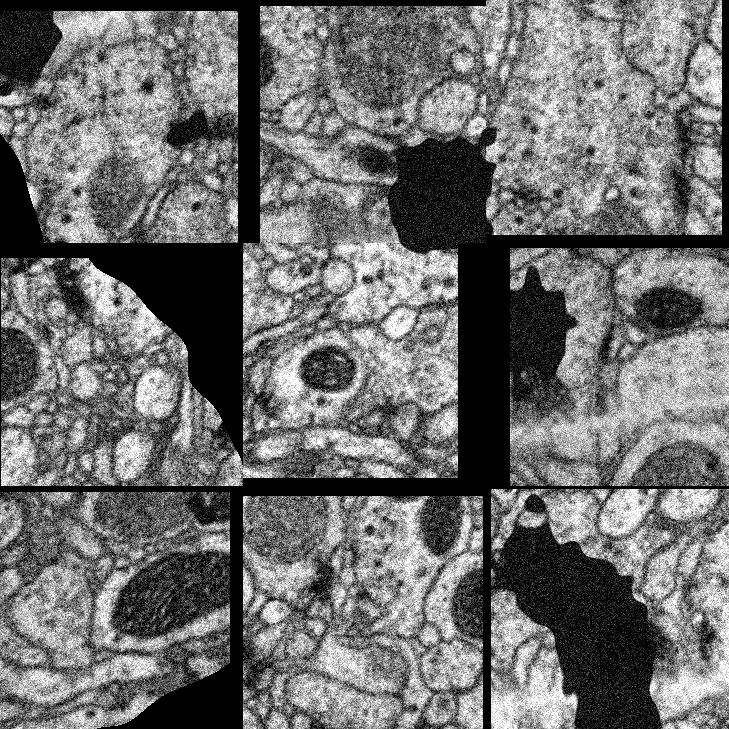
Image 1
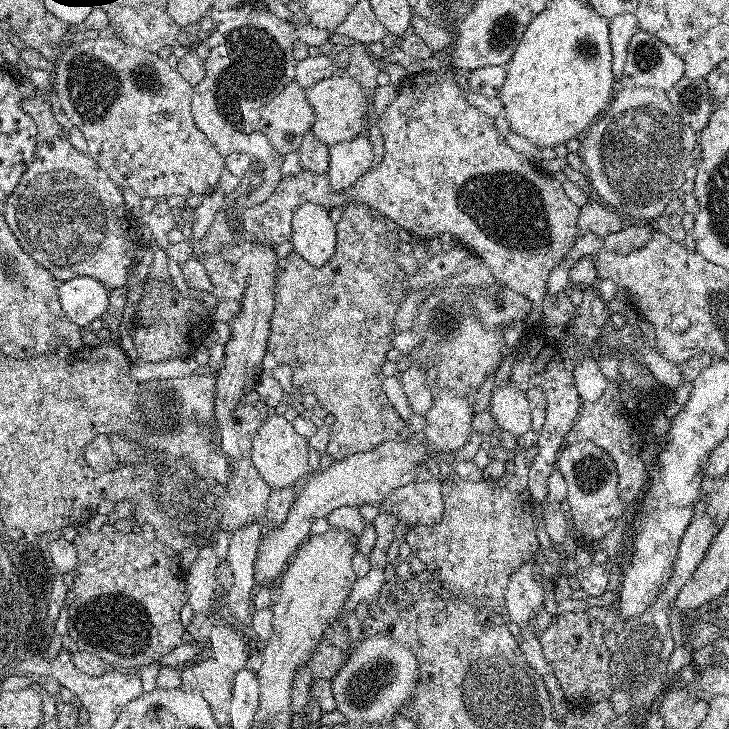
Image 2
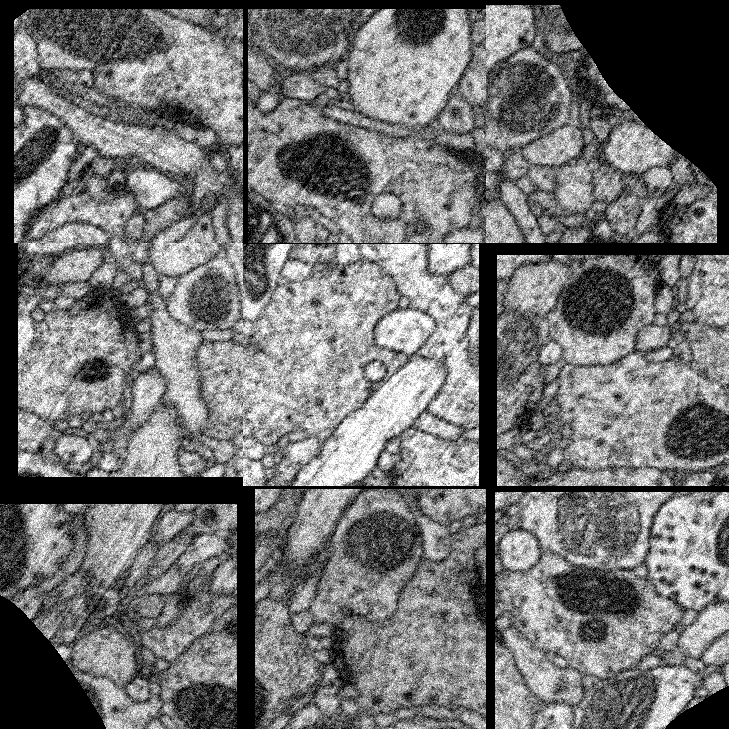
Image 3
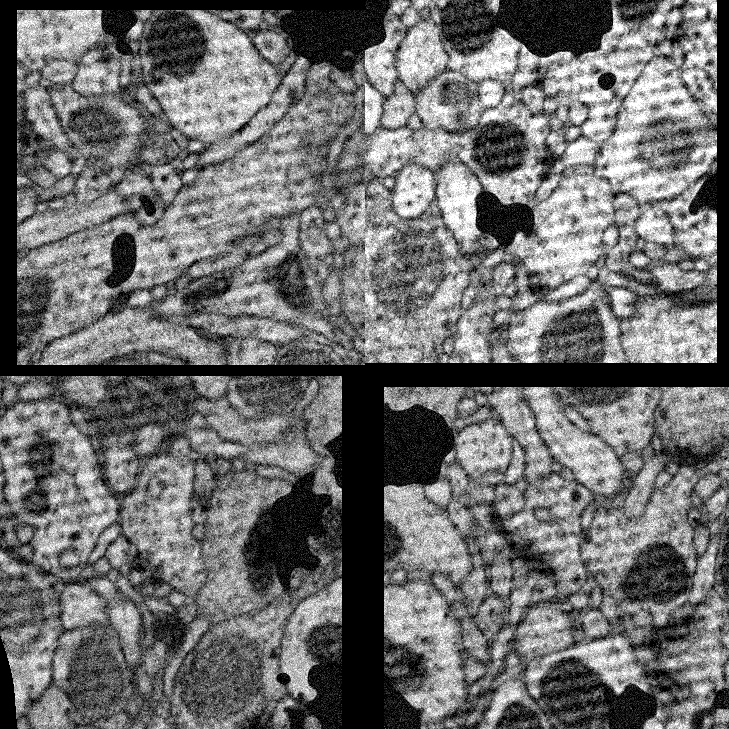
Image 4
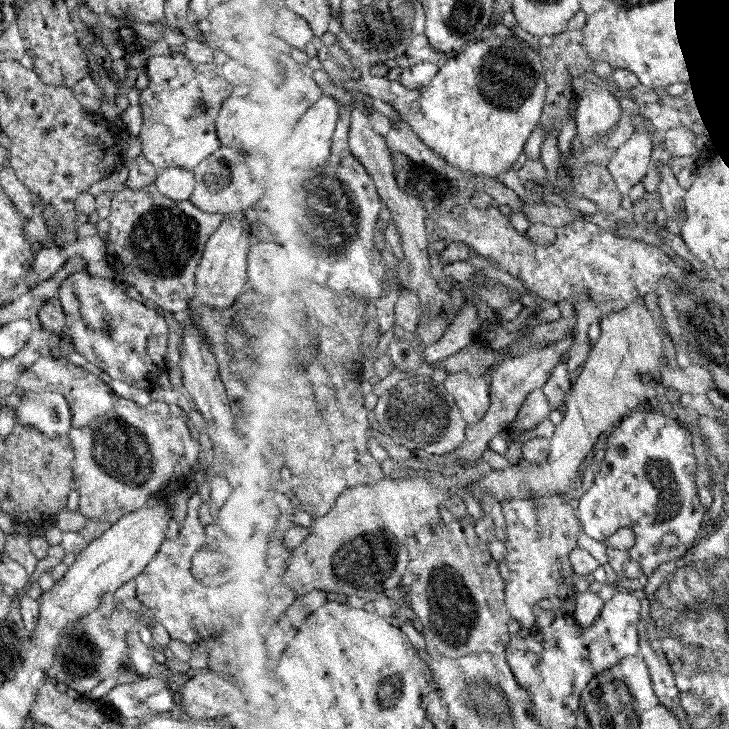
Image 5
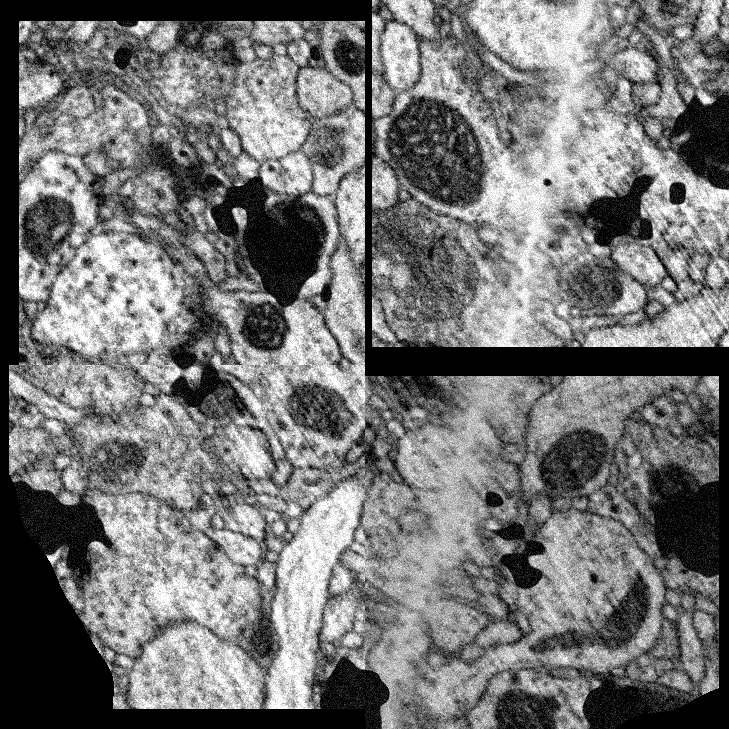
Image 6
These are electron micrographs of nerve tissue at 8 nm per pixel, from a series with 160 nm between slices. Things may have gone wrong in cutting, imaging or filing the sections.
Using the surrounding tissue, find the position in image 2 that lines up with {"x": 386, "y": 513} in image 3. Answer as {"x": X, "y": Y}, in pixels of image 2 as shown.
{"x": 182, "y": 393}

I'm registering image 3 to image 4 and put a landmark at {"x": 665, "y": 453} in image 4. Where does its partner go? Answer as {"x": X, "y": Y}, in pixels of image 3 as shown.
{"x": 340, "y": 645}

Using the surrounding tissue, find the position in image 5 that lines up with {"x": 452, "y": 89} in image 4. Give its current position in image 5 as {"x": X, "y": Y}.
{"x": 214, "y": 178}

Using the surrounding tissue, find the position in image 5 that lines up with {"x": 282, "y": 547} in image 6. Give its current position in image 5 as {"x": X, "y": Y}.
{"x": 52, "y": 576}

